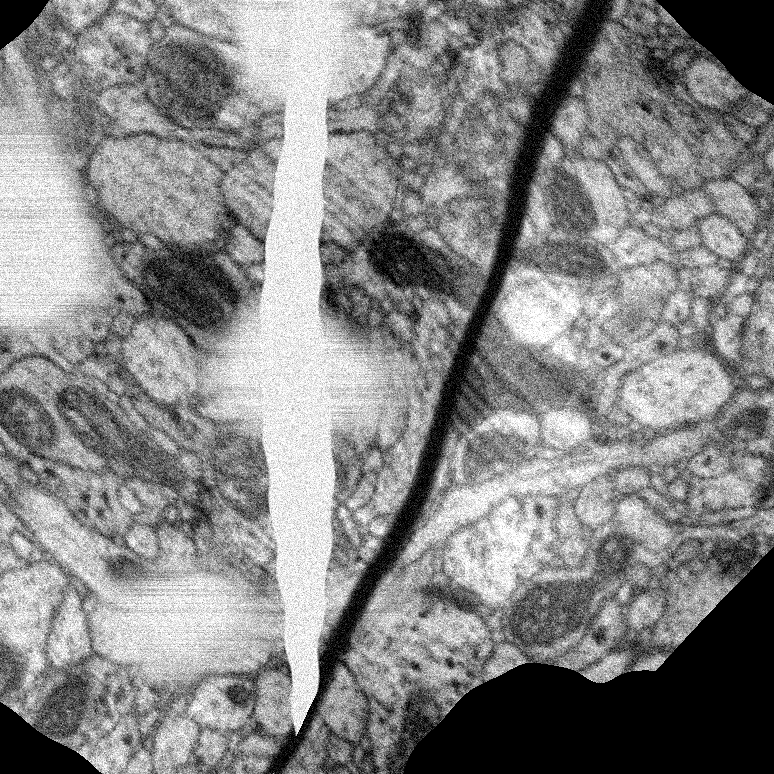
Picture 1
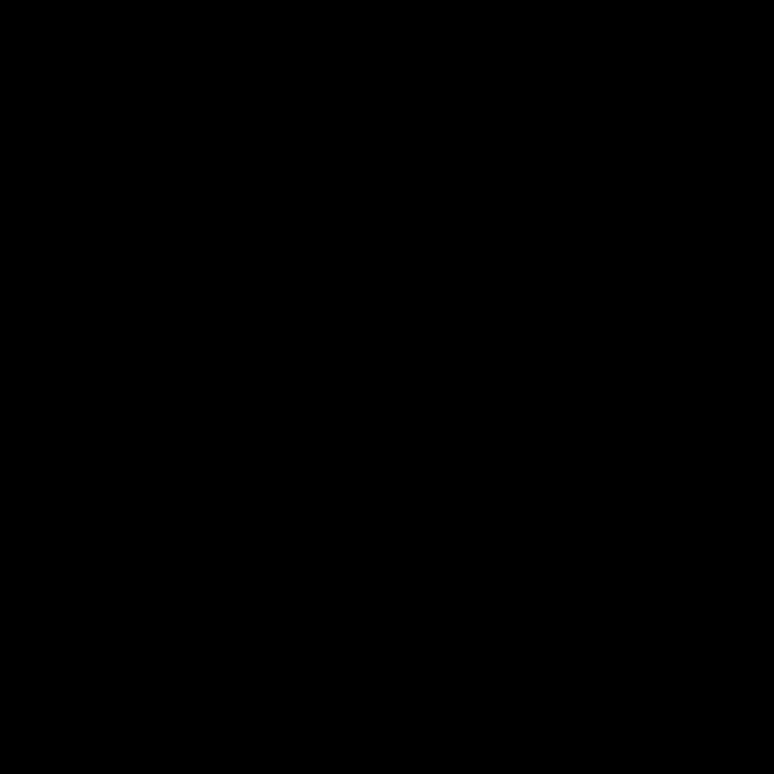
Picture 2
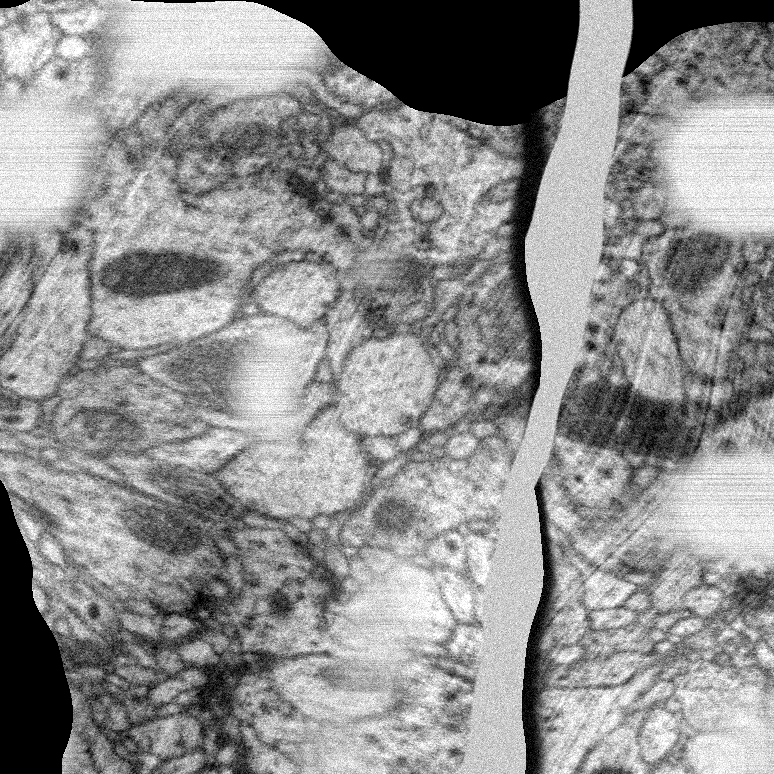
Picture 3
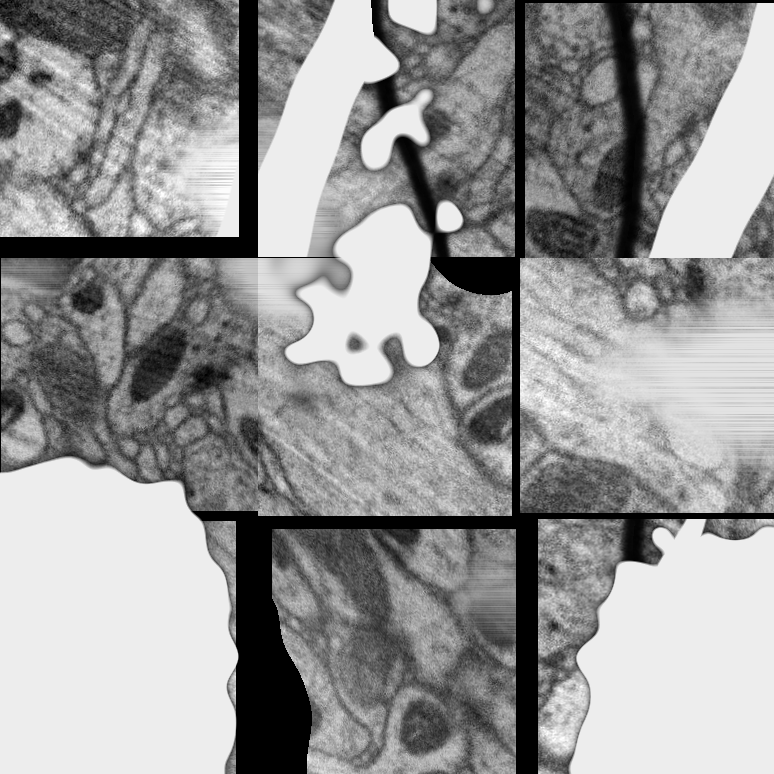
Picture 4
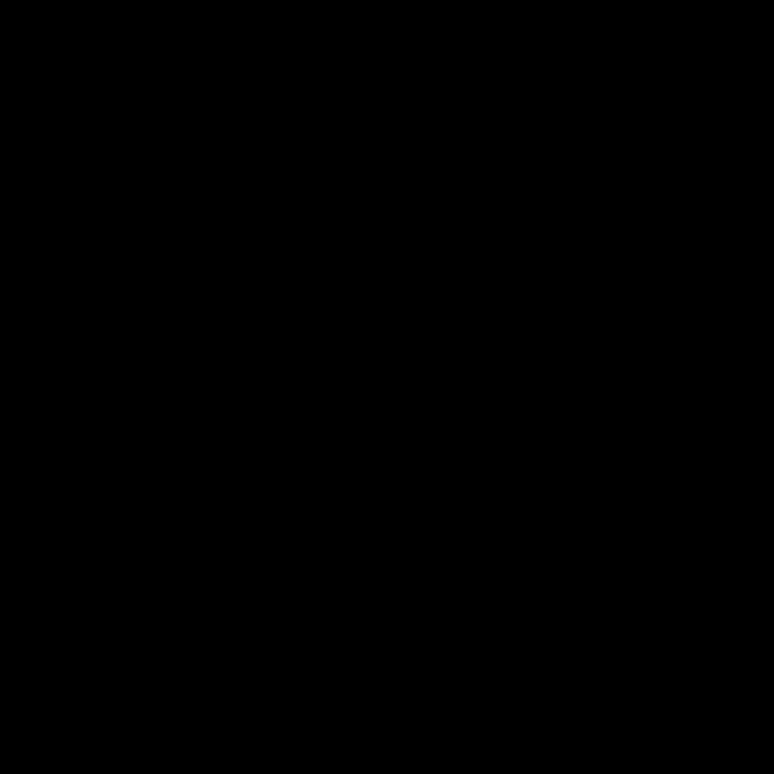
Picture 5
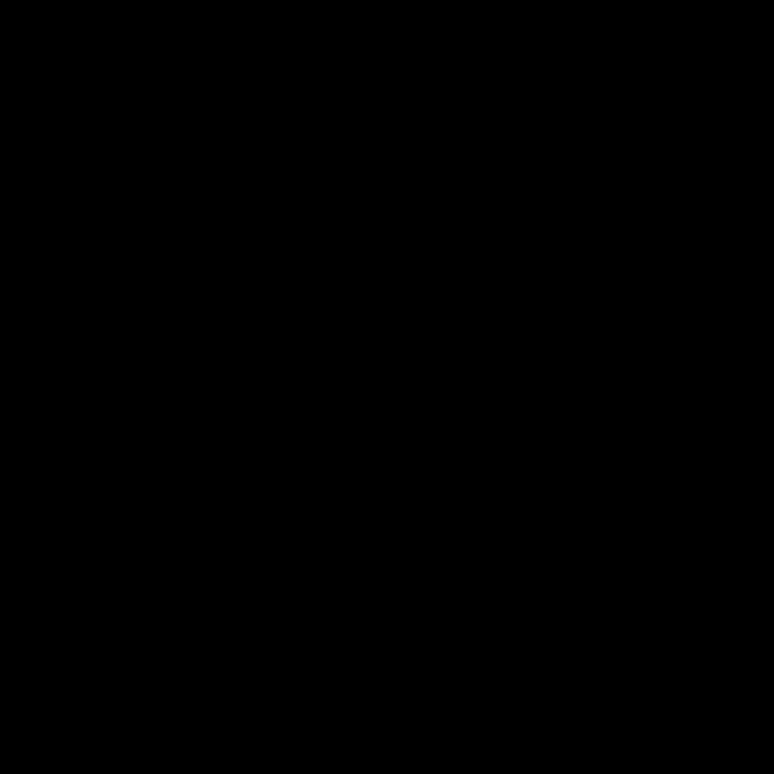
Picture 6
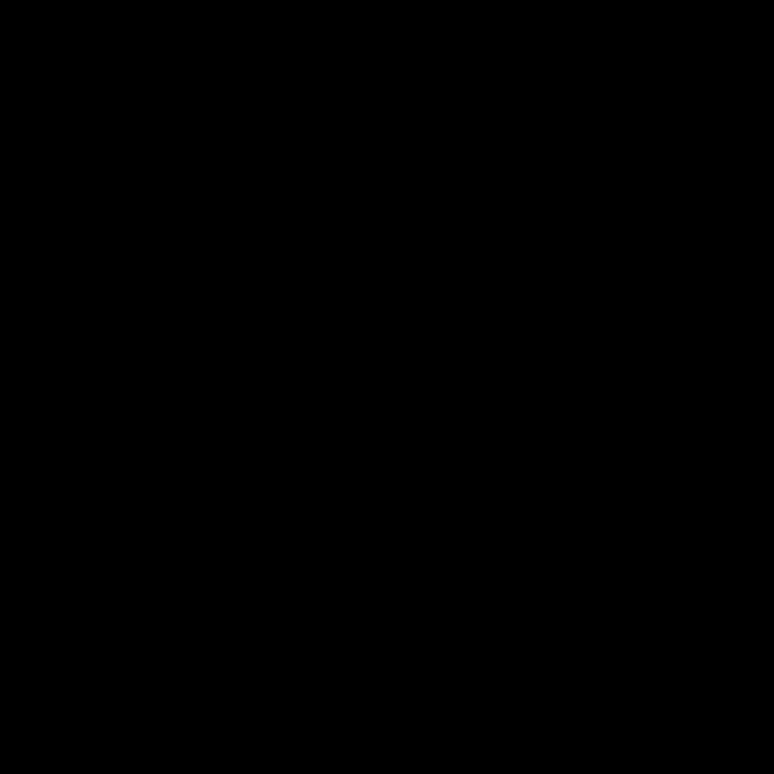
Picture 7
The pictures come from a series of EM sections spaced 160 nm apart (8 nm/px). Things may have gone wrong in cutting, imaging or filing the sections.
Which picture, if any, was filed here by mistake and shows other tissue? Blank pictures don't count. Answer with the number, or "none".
4

